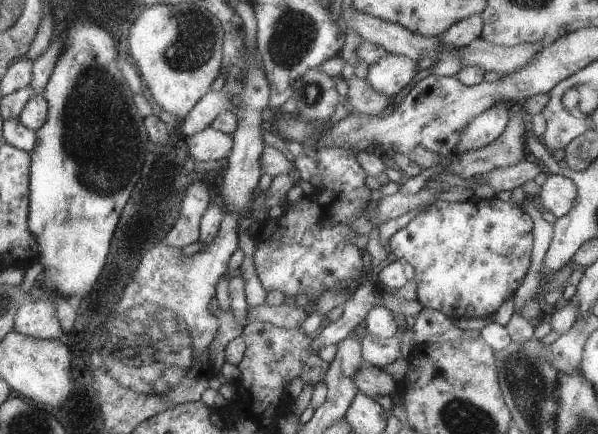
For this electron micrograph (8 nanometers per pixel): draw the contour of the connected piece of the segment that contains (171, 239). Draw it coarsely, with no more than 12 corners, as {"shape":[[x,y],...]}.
{"shape":[[207,185],[187,187],[166,245],[181,250],[199,241],[210,205]]}

